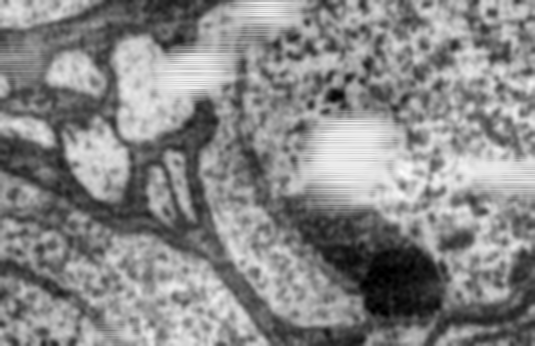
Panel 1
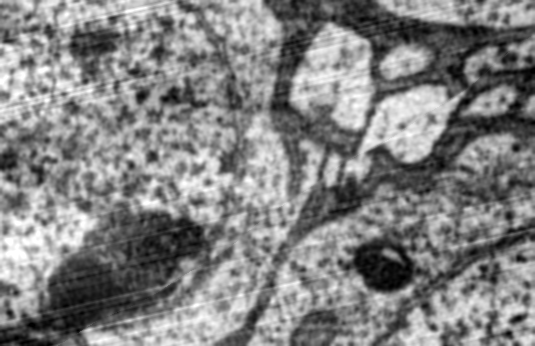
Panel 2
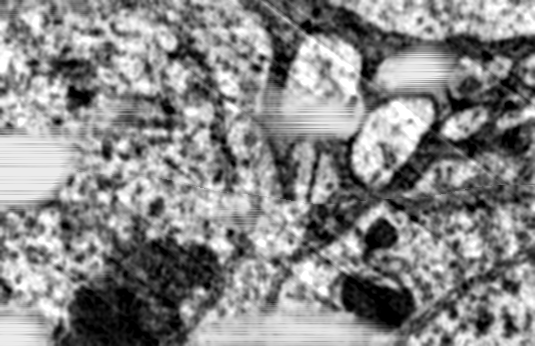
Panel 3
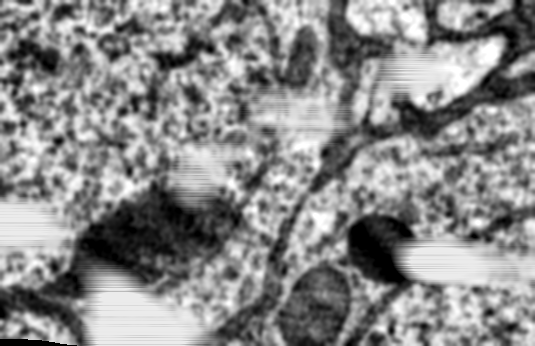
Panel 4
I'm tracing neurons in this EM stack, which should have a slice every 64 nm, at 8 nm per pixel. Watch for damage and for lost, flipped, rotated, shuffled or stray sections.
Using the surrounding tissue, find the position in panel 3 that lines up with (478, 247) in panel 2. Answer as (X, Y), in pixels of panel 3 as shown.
(472, 280)

